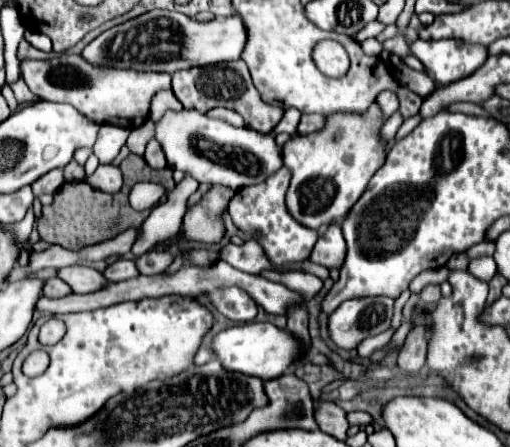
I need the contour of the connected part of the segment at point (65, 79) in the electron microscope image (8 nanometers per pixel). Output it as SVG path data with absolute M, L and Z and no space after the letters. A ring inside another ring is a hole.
M61 53L47 61L21 61L21 77L25 79L31 93L45 101L69 103L79 109L85 117L97 119L99 125L109 123L125 129L135 129L149 117L149 105L157 91L171 89L169 73L139 73L129 69L97 69L89 67L81 55Z

